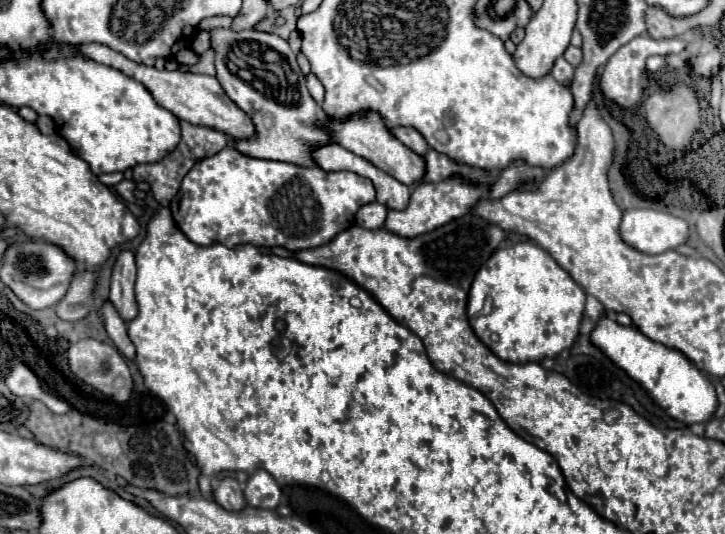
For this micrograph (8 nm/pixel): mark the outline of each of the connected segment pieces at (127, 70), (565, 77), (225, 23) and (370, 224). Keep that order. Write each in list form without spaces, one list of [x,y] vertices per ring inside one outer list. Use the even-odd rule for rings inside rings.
[[[87,44],[87,46],[79,46],[81,52],[85,52],[87,56],[91,56],[91,60],[101,62],[105,66],[117,68],[123,74],[135,78],[137,82],[141,82],[153,96],[155,100],[171,110],[175,116],[179,116],[181,120],[195,124],[195,126],[205,126],[205,128],[213,128],[219,130],[223,134],[227,134],[231,140],[249,140],[255,136],[255,124],[253,120],[225,94],[225,90],[221,88],[221,84],[217,82],[215,76],[205,76],[205,74],[189,74],[189,72],[169,72],[169,70],[157,70],[153,66],[143,66],[137,62],[131,62],[129,58],[121,56],[119,52],[99,46],[99,44]]]
[[[561,56],[561,58],[557,58],[555,60],[555,64],[553,64],[553,68],[551,68],[551,76],[559,82],[559,84],[569,84],[571,80],[573,80],[573,66]]]
[[[215,16],[208,20],[204,19],[199,24],[198,28],[201,30],[211,30],[213,28],[230,28],[233,18],[228,16]]]
[[[369,202],[369,204],[365,204],[365,206],[359,208],[359,212],[355,216],[355,222],[359,226],[363,226],[363,228],[373,230],[373,228],[381,228],[383,226],[385,216],[387,216],[387,208],[383,204]]]

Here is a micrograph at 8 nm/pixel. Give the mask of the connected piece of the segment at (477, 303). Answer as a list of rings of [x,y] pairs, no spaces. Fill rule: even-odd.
[[[519,242],[519,244],[495,250],[491,258],[475,274],[469,296],[467,296],[467,316],[479,340],[487,344],[501,360],[507,360],[513,364],[539,362],[545,356],[553,358],[561,350],[571,348],[571,344],[575,342],[579,334],[583,310],[585,310],[585,290],[549,256],[549,252],[545,252],[533,242]],[[487,296],[493,300],[493,310],[489,316],[477,316]],[[492,335],[498,338],[495,343],[492,341]]]

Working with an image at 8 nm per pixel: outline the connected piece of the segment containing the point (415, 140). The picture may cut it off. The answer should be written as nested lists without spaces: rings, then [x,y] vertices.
[[[393,128],[393,132],[397,132],[397,138],[407,146],[413,148],[413,152],[425,156],[429,152],[429,146],[425,142],[425,138],[415,130],[415,128]]]

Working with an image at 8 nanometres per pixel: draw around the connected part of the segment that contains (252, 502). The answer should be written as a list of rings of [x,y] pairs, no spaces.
[[[257,470],[247,480],[245,500],[249,506],[275,510],[279,506],[279,500],[281,500],[281,490],[269,472]]]

